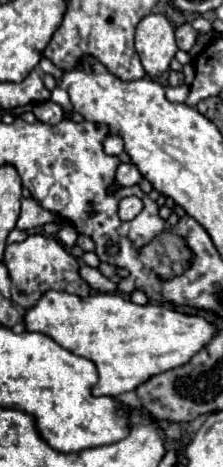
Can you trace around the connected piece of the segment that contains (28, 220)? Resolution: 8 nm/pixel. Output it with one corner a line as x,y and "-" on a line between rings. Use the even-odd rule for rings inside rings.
24,198
22,200
22,210
20,210
20,218
16,222
18,230
30,230
30,228
38,228
44,226
48,222
54,222
56,214
44,210
34,198

